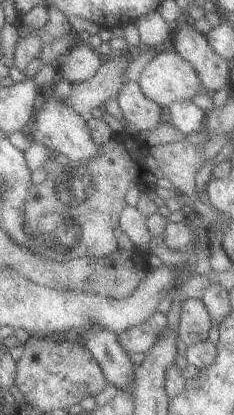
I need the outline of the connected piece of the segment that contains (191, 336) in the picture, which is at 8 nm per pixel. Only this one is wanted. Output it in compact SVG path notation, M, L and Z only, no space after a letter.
M183 298L177 334L186 346L206 340L213 325L210 313L201 299Z

